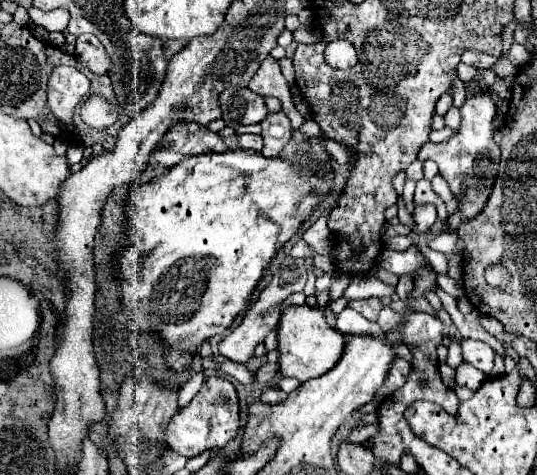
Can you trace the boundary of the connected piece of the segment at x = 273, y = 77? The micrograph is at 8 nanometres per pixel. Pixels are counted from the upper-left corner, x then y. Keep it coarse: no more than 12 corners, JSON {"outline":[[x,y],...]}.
{"outline":[[267,57],[247,85],[253,93],[283,101],[283,113],[295,131],[303,117],[279,63]]}

